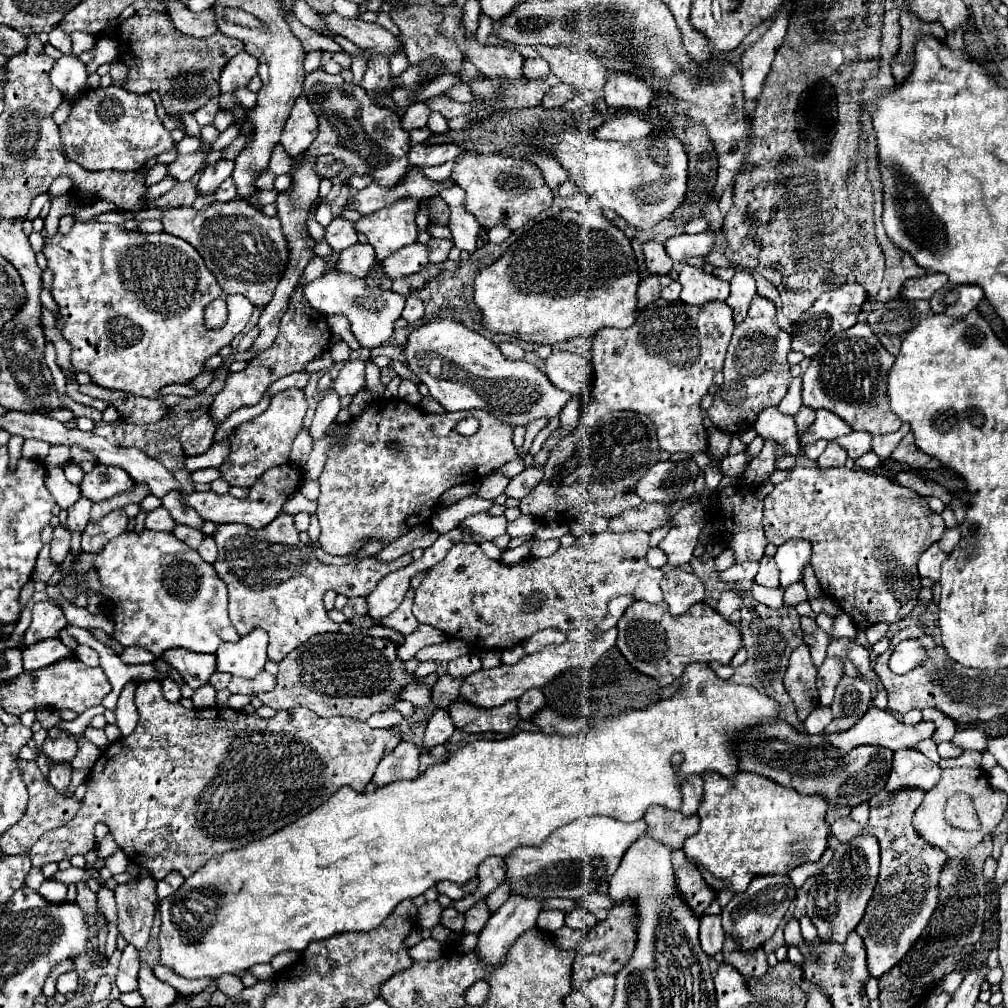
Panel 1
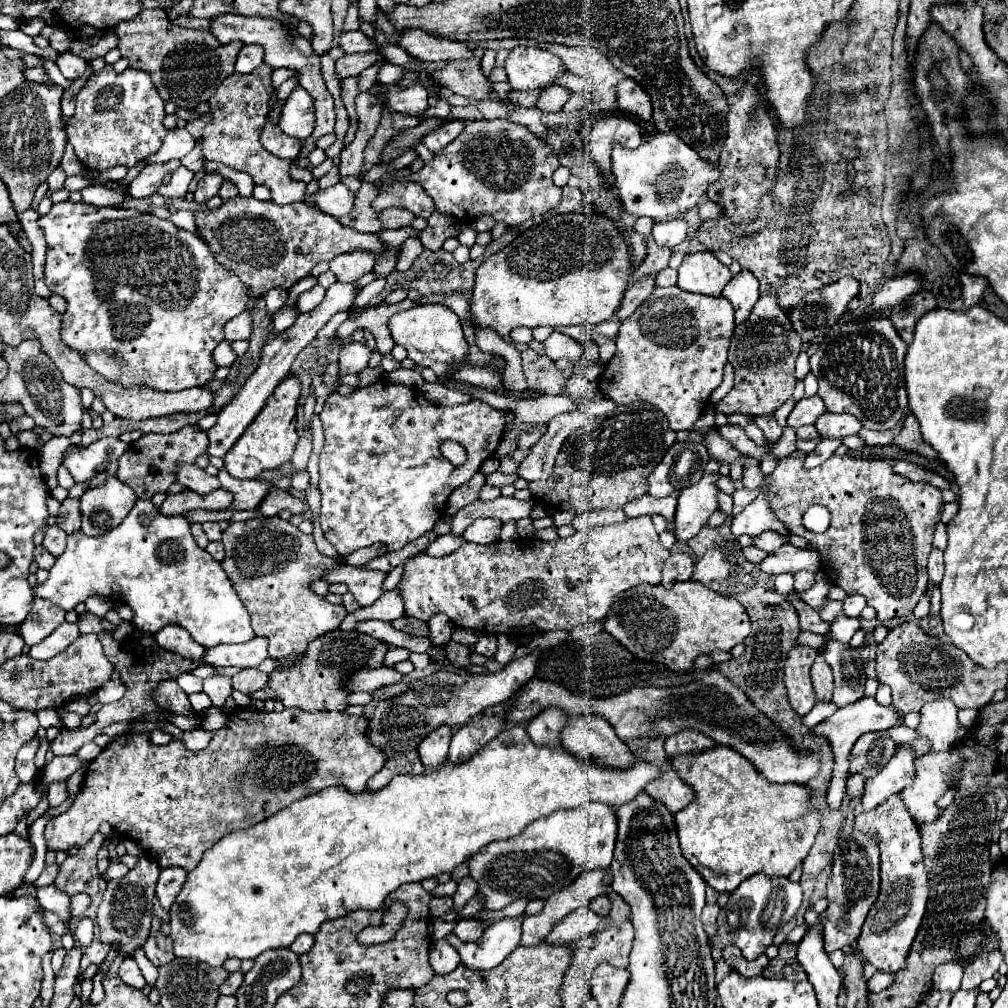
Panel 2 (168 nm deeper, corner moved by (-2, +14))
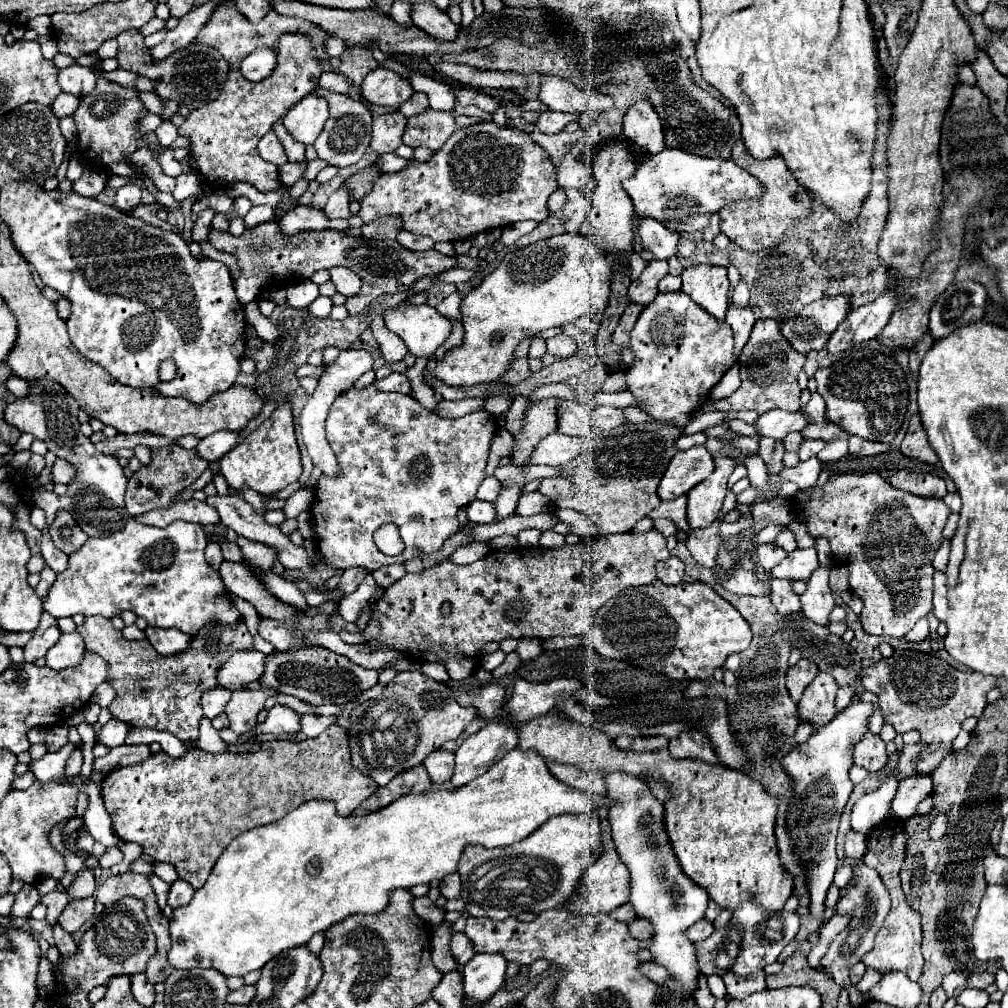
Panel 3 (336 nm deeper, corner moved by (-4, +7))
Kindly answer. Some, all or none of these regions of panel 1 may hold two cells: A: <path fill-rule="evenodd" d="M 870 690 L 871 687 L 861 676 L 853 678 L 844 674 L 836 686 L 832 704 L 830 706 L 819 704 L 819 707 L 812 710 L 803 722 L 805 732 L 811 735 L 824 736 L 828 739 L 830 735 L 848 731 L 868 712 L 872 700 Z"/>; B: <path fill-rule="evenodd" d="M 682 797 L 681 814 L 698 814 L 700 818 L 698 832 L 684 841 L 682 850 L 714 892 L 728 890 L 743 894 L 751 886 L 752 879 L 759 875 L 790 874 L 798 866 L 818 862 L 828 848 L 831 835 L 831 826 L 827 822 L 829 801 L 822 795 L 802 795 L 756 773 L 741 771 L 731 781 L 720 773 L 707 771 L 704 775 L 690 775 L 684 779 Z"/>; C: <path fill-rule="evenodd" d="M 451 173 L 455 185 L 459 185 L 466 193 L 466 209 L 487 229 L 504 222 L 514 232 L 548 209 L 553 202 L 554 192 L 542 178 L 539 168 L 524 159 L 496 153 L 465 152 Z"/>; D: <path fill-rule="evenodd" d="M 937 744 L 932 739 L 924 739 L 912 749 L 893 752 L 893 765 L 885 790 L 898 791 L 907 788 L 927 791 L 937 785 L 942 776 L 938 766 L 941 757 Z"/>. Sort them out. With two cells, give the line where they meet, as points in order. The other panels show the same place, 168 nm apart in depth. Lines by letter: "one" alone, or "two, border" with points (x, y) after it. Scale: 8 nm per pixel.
A: two, border (829, 706), (832, 717), (821, 735)
B: two, border (701, 776), (703, 780), (703, 796), (697, 808), (697, 813)
C: one
D: two, border (914, 749), (920, 750), (937, 764)

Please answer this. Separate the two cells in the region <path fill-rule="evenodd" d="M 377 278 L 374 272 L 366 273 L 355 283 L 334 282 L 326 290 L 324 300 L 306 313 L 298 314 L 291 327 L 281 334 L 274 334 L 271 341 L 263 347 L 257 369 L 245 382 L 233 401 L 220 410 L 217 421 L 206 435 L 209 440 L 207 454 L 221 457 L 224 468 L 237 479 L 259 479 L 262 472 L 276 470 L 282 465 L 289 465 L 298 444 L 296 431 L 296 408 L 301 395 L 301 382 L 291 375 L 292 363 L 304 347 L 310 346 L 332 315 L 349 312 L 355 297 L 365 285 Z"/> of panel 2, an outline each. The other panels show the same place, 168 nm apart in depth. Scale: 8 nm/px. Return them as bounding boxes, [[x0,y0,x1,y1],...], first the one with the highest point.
[[206,272,377,458],[224,374,301,479]]

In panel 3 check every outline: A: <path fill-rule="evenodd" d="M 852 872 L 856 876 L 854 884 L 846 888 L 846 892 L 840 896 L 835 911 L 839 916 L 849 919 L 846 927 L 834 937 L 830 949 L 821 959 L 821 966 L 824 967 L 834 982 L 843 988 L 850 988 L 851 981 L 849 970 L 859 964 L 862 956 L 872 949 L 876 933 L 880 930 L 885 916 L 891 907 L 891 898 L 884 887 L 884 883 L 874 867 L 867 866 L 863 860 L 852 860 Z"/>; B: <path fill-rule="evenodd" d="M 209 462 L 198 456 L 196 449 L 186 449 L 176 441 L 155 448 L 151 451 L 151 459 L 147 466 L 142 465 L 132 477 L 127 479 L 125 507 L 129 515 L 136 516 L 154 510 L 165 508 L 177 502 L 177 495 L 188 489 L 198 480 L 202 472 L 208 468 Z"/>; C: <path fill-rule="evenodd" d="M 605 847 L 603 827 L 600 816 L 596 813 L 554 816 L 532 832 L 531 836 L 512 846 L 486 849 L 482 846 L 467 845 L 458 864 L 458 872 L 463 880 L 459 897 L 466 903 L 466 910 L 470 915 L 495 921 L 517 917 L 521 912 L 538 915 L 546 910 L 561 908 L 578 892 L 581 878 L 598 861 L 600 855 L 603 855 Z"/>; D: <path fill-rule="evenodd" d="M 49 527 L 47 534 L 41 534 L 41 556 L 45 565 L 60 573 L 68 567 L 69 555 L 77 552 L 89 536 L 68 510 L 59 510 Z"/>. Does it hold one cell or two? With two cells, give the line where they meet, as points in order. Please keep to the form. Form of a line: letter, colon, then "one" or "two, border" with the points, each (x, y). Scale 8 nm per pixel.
A: one
B: one
C: one
D: two, border (48, 532), (52, 542), (68, 555)

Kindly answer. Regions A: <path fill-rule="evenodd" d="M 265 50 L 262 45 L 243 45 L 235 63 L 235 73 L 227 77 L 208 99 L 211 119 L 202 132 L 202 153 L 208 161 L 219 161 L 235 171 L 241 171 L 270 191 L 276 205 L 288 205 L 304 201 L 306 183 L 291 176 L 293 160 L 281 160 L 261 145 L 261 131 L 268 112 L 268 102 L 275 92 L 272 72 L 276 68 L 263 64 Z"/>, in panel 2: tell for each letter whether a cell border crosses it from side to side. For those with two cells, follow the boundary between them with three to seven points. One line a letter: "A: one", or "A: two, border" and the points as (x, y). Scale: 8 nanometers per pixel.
A: two, border (262, 64), (259, 64), (247, 73), (235, 72)

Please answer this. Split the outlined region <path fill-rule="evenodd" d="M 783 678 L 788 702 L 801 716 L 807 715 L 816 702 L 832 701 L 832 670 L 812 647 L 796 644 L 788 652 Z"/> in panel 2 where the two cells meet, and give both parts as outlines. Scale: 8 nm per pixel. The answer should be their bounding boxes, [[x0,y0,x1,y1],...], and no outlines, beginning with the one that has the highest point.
[[783,644,818,716],[810,654,834,702]]

